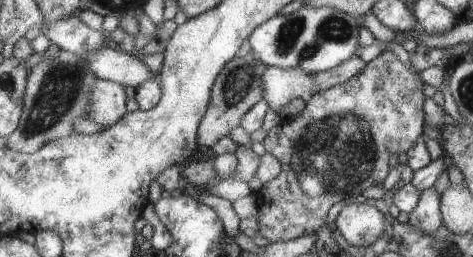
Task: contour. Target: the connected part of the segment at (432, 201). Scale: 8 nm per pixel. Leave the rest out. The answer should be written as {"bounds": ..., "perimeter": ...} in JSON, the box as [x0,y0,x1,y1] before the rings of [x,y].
{"bounds":[409,188,444,234],"perimeter":[[[436,188],[422,191],[420,202],[416,206],[416,210],[409,214],[410,226],[418,228],[426,234],[434,234],[436,230],[440,230],[444,226],[441,213],[441,196]]]}

